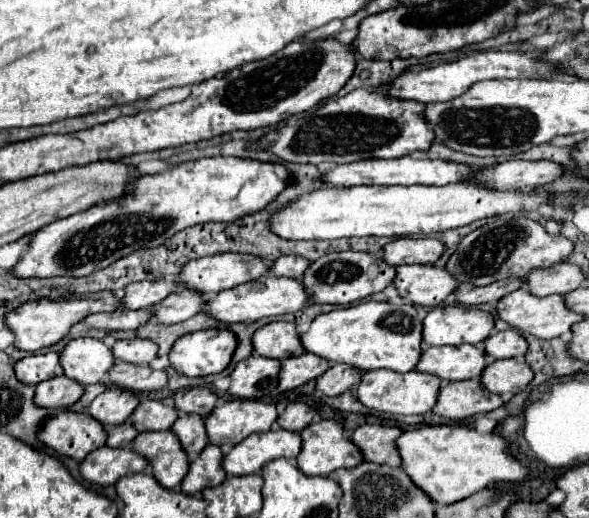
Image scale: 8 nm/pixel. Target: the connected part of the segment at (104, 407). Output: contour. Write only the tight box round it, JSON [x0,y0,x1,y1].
[87,389,139,427]

